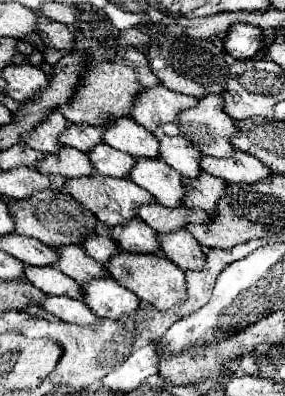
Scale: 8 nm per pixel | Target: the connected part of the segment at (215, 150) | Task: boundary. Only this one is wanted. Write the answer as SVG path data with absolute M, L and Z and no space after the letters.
M209 94L201 98L195 108L183 110L179 116L179 126L183 136L189 138L201 154L229 158L229 154L235 152L231 138L237 134L237 126L235 120L225 114L221 96Z

